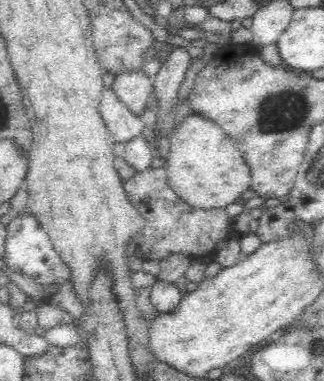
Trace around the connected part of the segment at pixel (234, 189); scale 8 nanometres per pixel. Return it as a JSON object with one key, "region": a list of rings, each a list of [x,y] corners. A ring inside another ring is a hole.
{"region":[[[186,117],[170,136],[170,153],[166,159],[167,184],[178,197],[196,209],[222,209],[236,203],[244,191],[251,189],[250,166],[236,145],[202,117]]]}

